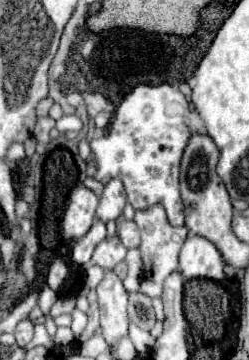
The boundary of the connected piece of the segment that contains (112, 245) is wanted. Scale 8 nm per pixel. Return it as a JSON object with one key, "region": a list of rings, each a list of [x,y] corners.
{"region":[[[115,235],[115,237],[107,237],[105,241],[101,241],[97,247],[95,247],[95,253],[93,253],[93,263],[103,267],[105,271],[113,269],[119,261],[125,259],[125,253],[127,253],[127,247],[121,243],[121,239]]]}

